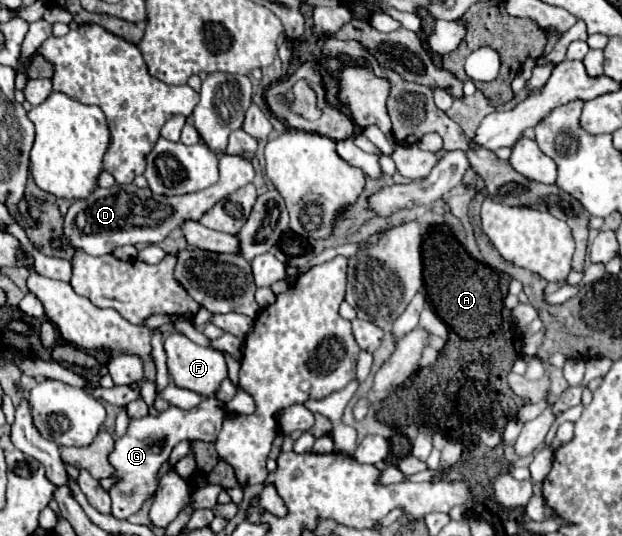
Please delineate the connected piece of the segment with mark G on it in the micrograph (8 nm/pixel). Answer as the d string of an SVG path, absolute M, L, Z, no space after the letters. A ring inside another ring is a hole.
M208 397L198 407L192 409L170 407L168 411L162 411L158 417L146 415L142 419L132 419L126 435L116 439L114 451L110 453L110 463L116 469L114 475L120 475L120 483L116 483L116 487L112 487L110 491L112 517L128 519L132 513L136 513L142 507L142 503L156 491L158 469L170 457L172 447L184 439L206 443L216 441L224 417L226 417L226 405L220 399Z

